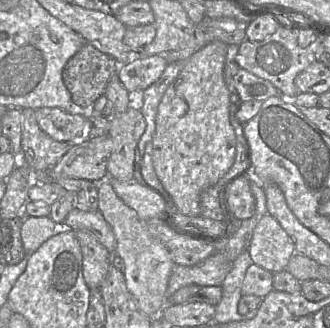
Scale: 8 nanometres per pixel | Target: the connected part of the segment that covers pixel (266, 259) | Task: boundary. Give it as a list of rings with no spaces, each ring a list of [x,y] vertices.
[[[268,213],[258,220],[248,251],[256,265],[273,274],[286,269],[290,258],[296,253],[287,232]]]

